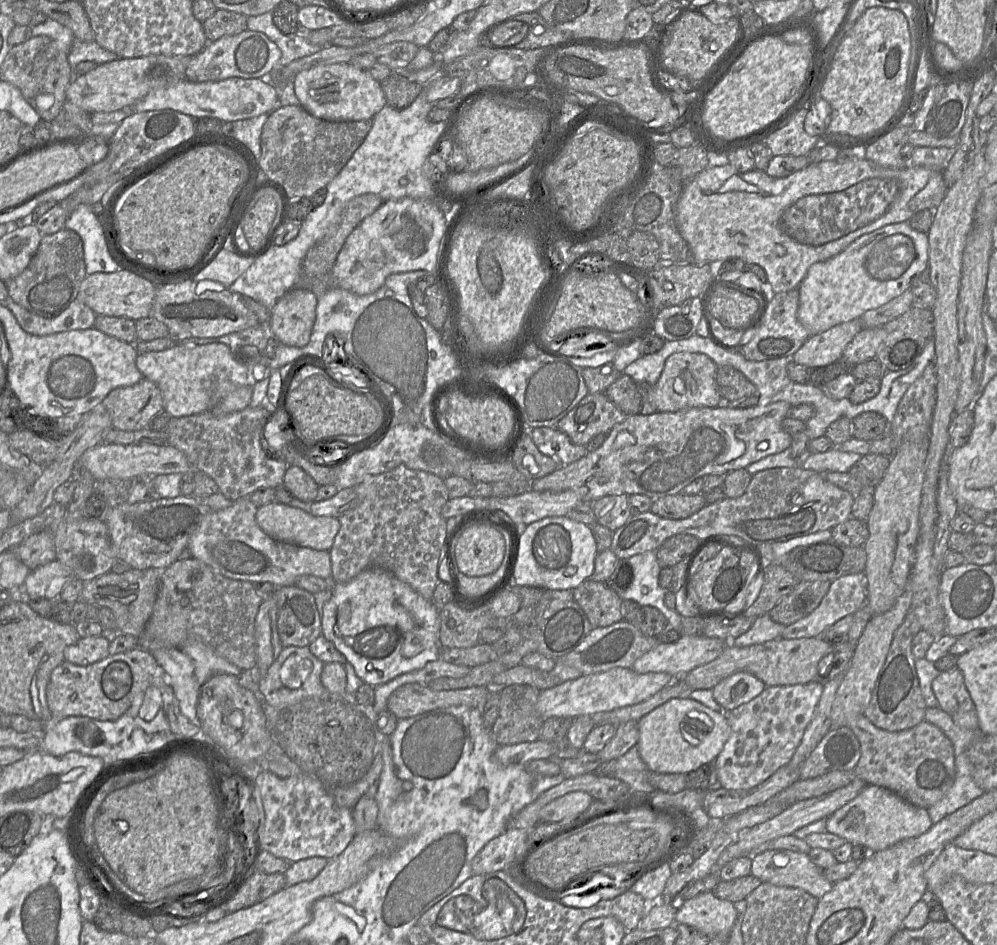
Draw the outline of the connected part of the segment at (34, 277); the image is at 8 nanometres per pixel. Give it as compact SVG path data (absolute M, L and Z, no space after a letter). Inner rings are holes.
M64 227L54 234L43 235L28 266L6 285L13 301L33 314L54 318L77 298L86 276L83 241L75 231Z

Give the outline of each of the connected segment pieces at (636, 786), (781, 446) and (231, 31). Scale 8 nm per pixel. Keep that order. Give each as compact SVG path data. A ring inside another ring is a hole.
M637 745L630 748L614 767L614 772L602 777L616 778L625 782L632 793L650 795L655 788L648 781L650 769L642 760Z
M765 401L748 408L698 407L627 416L610 430L598 449L531 481L531 490L573 490L591 502L621 494L641 494L652 500L674 495L699 477L746 469L753 462L789 448L792 435L782 429L781 423L790 407L784 401Z
M217 9L202 26L208 42L212 42L247 30L247 17L236 12Z

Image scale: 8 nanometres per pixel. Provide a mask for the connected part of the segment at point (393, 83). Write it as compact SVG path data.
M392 73L380 83L386 103L399 110L411 105L423 89L422 84L397 73Z

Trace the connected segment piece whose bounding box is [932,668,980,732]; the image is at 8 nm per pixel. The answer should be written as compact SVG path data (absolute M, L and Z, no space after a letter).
M958 668L940 672L932 681L932 689L938 706L949 714L958 726L970 731L980 731L976 707Z

